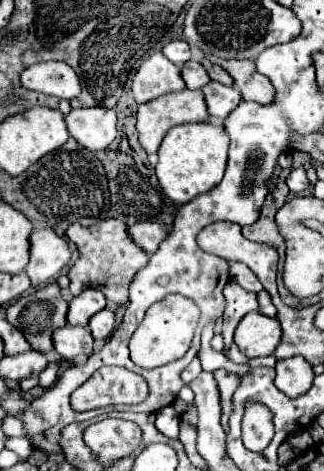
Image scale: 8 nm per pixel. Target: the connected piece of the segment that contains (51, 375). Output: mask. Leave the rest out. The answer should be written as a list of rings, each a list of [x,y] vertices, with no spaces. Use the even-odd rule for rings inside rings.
[[[49,363],[49,365],[47,365],[47,369],[39,375],[41,387],[51,387],[51,385],[57,381],[57,369],[59,369],[57,363]]]

